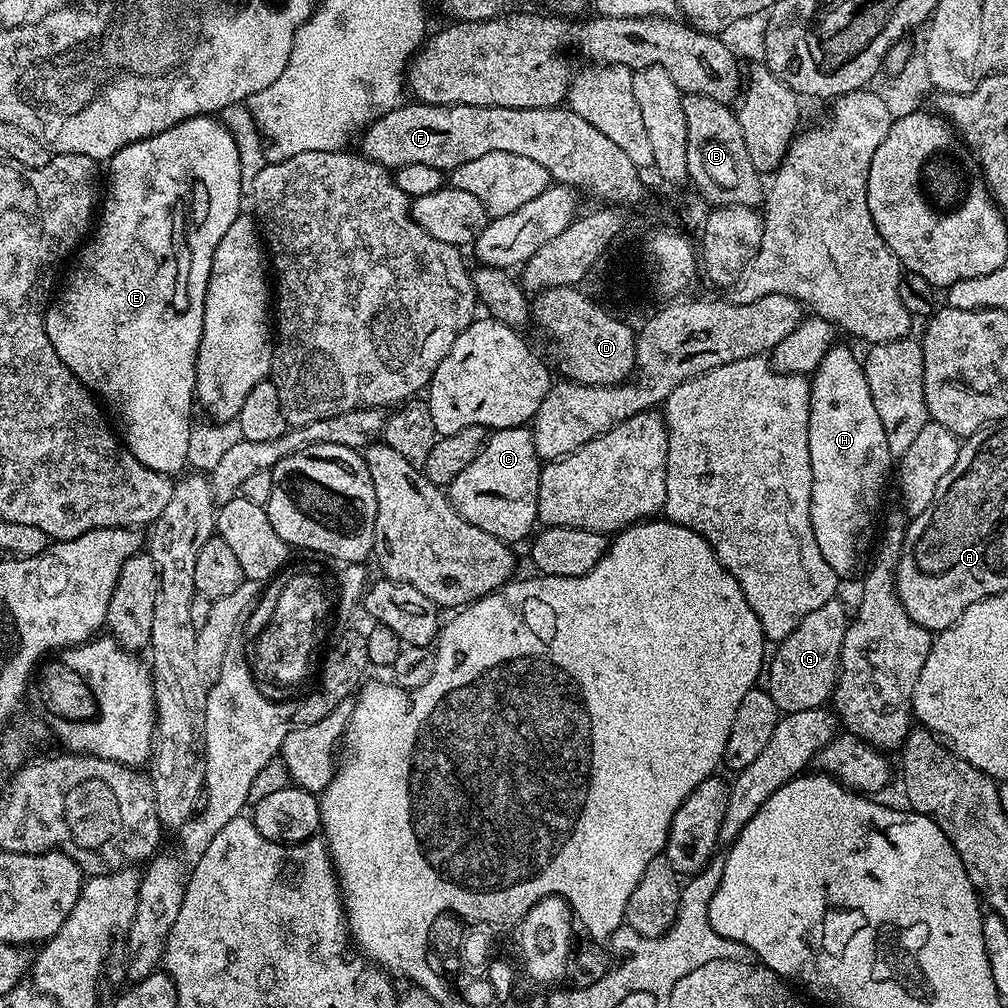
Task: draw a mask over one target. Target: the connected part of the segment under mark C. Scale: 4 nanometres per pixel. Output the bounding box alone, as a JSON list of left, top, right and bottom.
[446,427,541,541]

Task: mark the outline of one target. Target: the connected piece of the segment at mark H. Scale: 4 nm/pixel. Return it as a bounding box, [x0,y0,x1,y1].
[808,346,894,578]

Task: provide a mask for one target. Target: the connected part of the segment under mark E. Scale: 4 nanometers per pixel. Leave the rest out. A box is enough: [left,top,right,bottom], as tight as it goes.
[44,115,246,474]

